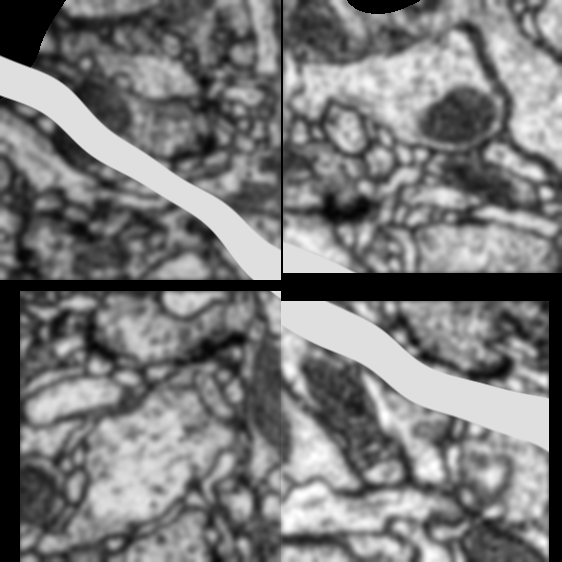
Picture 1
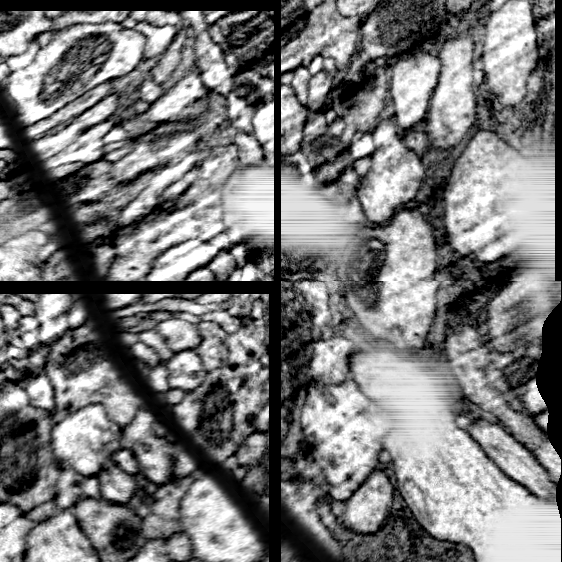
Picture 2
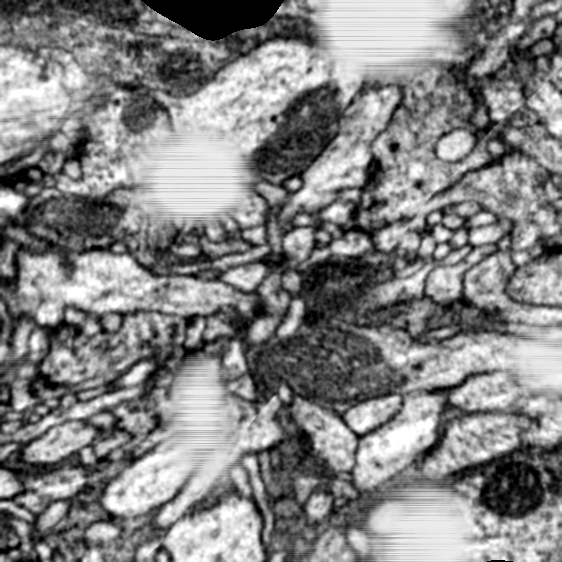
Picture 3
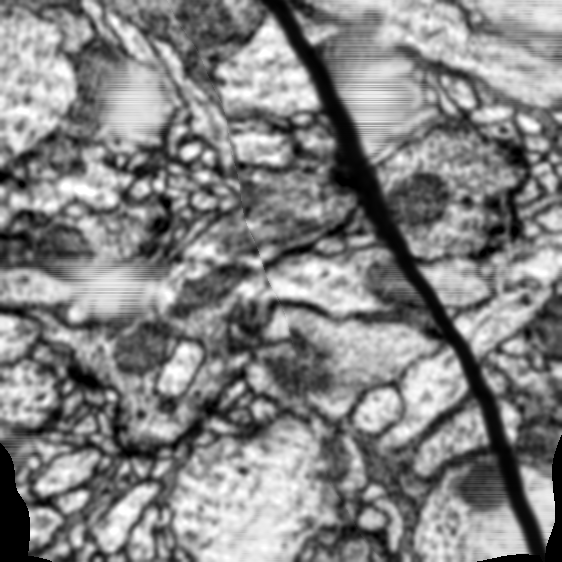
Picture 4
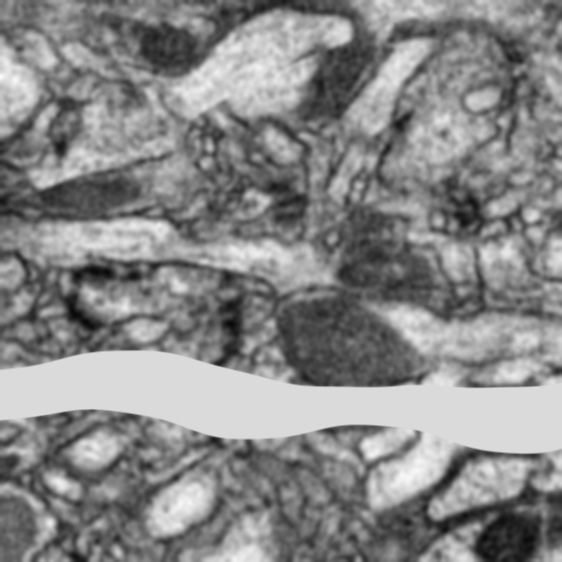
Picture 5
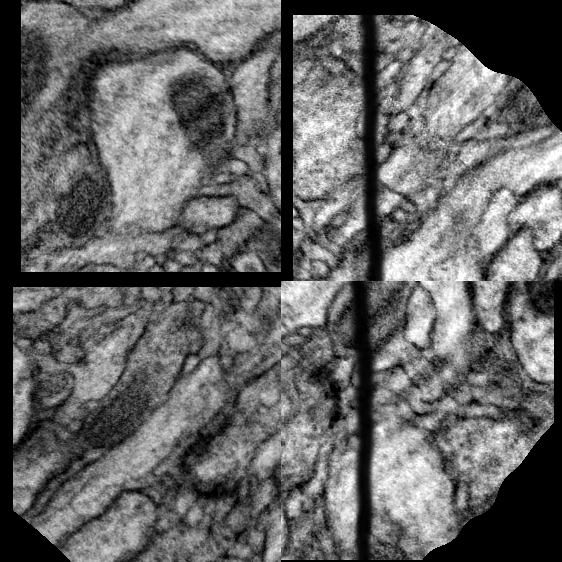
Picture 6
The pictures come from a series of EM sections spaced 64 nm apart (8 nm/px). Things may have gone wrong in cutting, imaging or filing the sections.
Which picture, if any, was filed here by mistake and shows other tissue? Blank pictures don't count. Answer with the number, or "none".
2

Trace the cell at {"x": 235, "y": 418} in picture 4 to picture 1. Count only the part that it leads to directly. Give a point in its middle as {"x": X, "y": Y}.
{"x": 223, "y": 377}

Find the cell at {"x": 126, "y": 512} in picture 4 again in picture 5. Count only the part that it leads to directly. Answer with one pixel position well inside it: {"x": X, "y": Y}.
{"x": 187, "y": 503}

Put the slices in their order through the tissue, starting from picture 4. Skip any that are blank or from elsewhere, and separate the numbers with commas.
4, 1, 6, 5, 3

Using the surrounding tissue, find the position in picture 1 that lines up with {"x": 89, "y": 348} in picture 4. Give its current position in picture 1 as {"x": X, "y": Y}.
{"x": 42, "y": 231}

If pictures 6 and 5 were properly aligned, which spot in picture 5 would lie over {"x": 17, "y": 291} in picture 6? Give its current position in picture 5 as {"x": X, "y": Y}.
{"x": 84, "y": 44}

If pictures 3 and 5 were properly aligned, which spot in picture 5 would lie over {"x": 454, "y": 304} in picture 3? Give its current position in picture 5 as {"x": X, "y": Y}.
{"x": 474, "y": 279}

